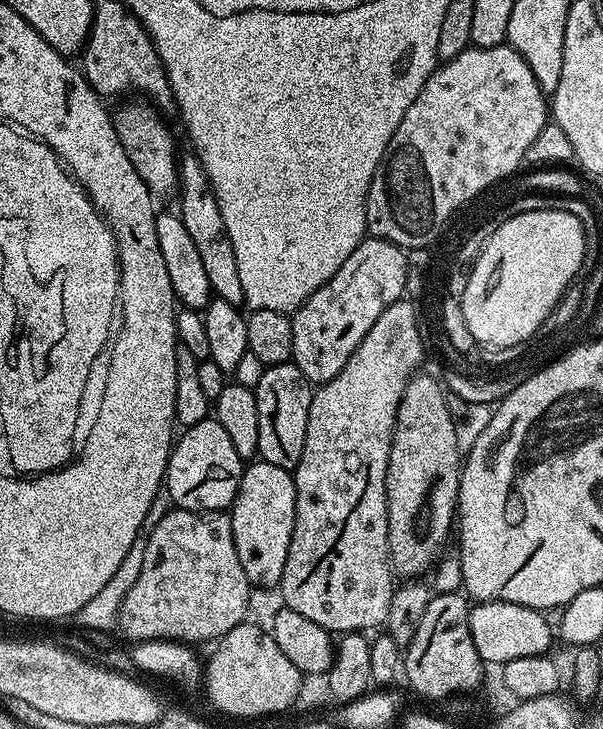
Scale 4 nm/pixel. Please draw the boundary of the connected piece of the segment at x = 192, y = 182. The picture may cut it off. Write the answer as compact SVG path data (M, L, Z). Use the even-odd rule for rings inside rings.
M195 154L179 157L179 189L180 209L178 215L182 226L186 226L198 255L202 258L202 266L206 266L206 278L210 278L215 297L237 306L244 304L242 282L238 278L238 258L234 258L234 246L230 242L230 234L226 234L226 222L222 222L222 210L218 210L218 198L208 181L199 158Z

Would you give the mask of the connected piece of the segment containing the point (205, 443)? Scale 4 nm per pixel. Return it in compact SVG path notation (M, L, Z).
M209 418L184 428L175 437L164 484L175 507L184 508L188 512L216 514L231 509L245 467L246 462L238 450L234 450L234 442L230 442L226 430L222 430L215 418Z

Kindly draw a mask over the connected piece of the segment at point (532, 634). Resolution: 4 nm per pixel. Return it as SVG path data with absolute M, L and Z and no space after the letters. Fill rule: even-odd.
M486 600L477 603L469 611L468 621L474 646L485 665L503 666L506 662L514 662L514 658L545 655L552 644L552 636L554 640L554 628L544 616L547 615L541 609L518 606L514 602Z

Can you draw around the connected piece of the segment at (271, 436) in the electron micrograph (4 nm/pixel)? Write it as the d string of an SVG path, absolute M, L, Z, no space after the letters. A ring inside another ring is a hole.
M289 362L267 365L254 391L258 402L259 459L270 462L270 466L294 470L302 458L302 446L306 446L306 418L310 418L313 385L296 364Z

